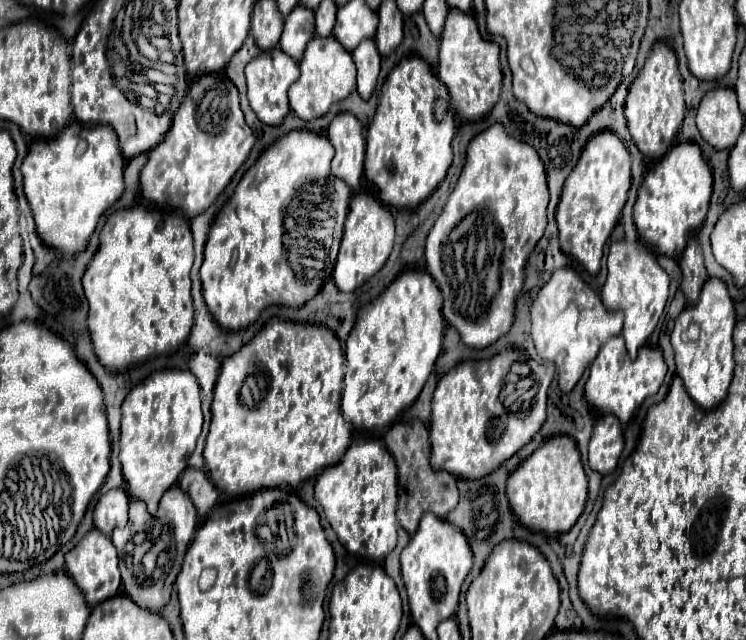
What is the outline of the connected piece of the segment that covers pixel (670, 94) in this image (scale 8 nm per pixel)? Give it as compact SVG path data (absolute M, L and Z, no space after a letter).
M654 44L644 68L630 86L624 114L628 120L630 134L644 156L658 160L672 148L674 138L684 120L684 92L678 72L678 60L666 44Z

